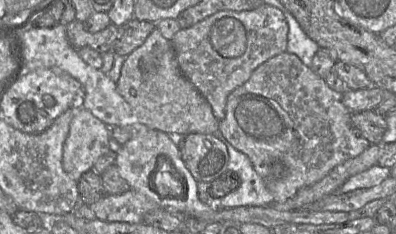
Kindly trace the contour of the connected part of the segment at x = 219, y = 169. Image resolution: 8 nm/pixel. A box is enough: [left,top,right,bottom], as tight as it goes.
[176,133,228,183]

